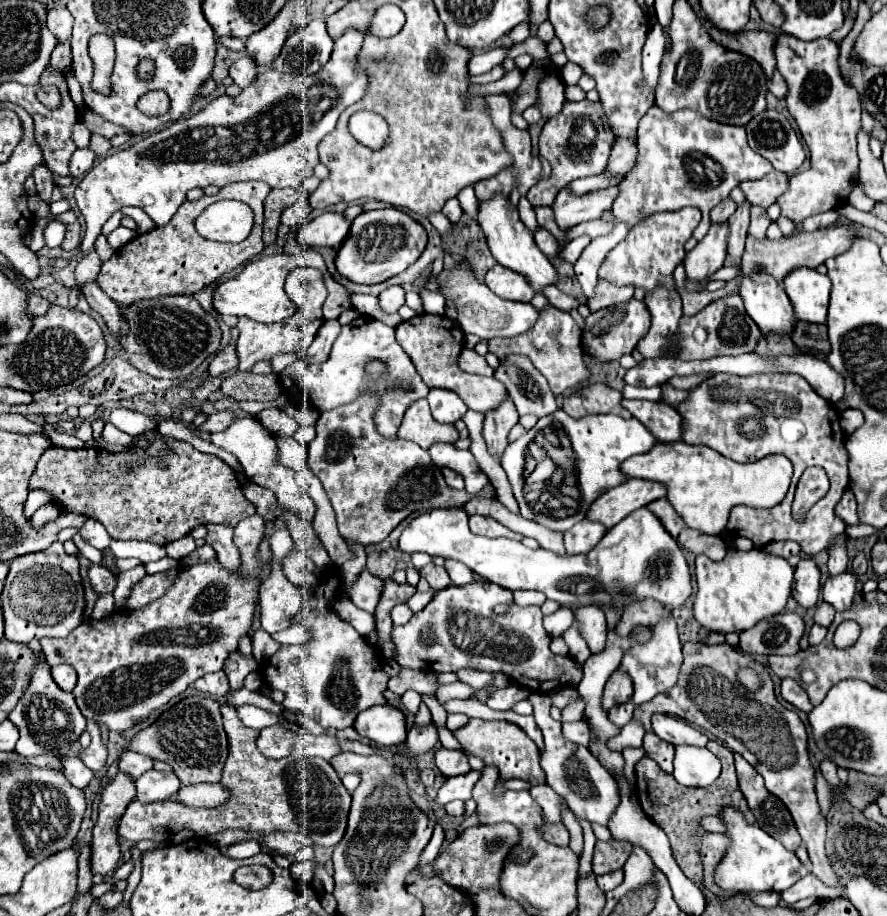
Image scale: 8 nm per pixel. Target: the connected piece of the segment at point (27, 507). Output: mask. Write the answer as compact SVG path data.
M42 491L30 493L28 499L26 499L26 503L24 503L24 515L26 515L26 519L30 519L32 513L34 513L38 507L46 505L46 503L48 503L48 495L46 495L46 493L42 493Z

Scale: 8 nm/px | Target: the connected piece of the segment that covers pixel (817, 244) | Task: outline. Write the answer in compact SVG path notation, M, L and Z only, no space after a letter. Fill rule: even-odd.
M844 225L842 227L820 229L820 231L814 231L814 233L800 231L800 233L792 235L792 237L784 237L780 241L770 241L770 239L756 241L756 239L750 239L750 235L748 235L746 251L742 255L742 273L748 277L748 275L752 275L752 271L766 271L774 279L778 279L778 283L782 283L786 279L784 275L792 273L796 267L814 269L820 263L824 263L826 259L844 253L852 245L852 239L856 235L858 233L854 233L850 227L844 227Z

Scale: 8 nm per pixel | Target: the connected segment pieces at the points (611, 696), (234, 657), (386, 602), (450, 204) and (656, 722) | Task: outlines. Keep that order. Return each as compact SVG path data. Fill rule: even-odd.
M616 671L610 675L606 687L604 687L604 695L602 695L602 709L610 711L612 707L630 701L632 697L632 679L628 679L628 675L624 675L624 671Z
M232 653L232 655L228 657L228 661L224 663L224 671L226 671L228 679L230 679L230 691L228 691L228 695L232 695L232 693L236 693L238 689L242 689L244 677L246 677L250 671L254 671L256 665L258 665L258 663L256 663L252 657L242 657L242 655L238 655L238 653Z
M386 579L382 593L380 593L378 611L376 611L378 623L384 623L384 619L390 617L392 608L397 604L407 602L415 592L416 587L410 587L407 582L398 584L394 579Z
M450 199L444 203L442 207L442 213L452 221L452 223L458 223L460 217L462 217L462 211L460 211L460 203L456 199Z
M654 715L652 729L660 739L664 739L672 745L706 747L709 742L709 738L702 731L694 729L692 725L676 719L676 717L668 717L668 715Z

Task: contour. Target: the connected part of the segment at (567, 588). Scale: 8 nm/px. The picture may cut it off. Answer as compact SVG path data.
M646 507L622 519L604 535L604 539L588 555L558 557L546 549L528 549L520 541L488 539L474 535L468 526L468 514L462 509L432 509L416 519L402 531L400 551L428 553L432 557L456 559L474 573L498 583L504 589L534 589L542 591L556 603L614 603L624 607L622 597L654 597L666 607L680 607L690 597L690 571L682 549L676 539L660 525L660 519Z

